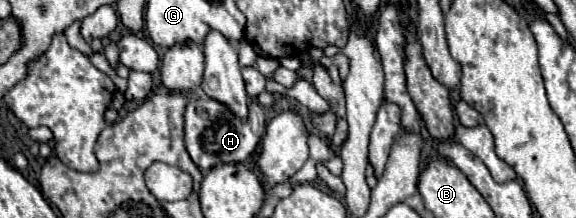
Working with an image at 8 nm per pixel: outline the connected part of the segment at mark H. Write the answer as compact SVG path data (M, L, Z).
M191 99L185 111L185 147L201 171L217 163L241 163L257 147L265 133L265 111L257 101L249 101L247 121L241 121L227 105L215 99Z

